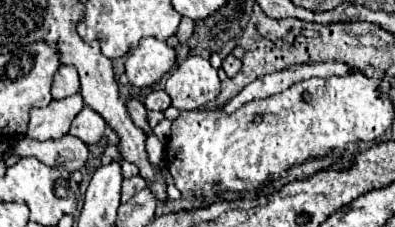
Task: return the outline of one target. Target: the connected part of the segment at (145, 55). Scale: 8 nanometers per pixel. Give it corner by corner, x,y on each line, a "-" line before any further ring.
148,37
128,53
124,69
134,87
150,87
170,71
174,61
176,53
172,47
168,47
164,41

